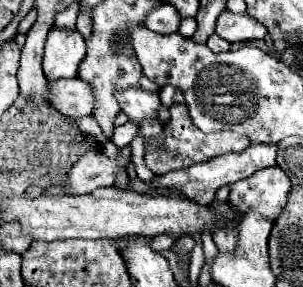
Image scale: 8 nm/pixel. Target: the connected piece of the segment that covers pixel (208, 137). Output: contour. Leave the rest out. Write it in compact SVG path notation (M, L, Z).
M175 104L169 108L171 112L171 120L163 126L163 136L159 138L159 146L157 142L151 142L145 154L145 164L153 174L165 174L172 170L186 169L191 164L201 164L207 162L219 154L229 154L229 152L243 152L249 144L247 136L239 136L237 132L213 132L213 134L205 134L199 132L193 124L191 118L187 116L187 106L185 104Z

